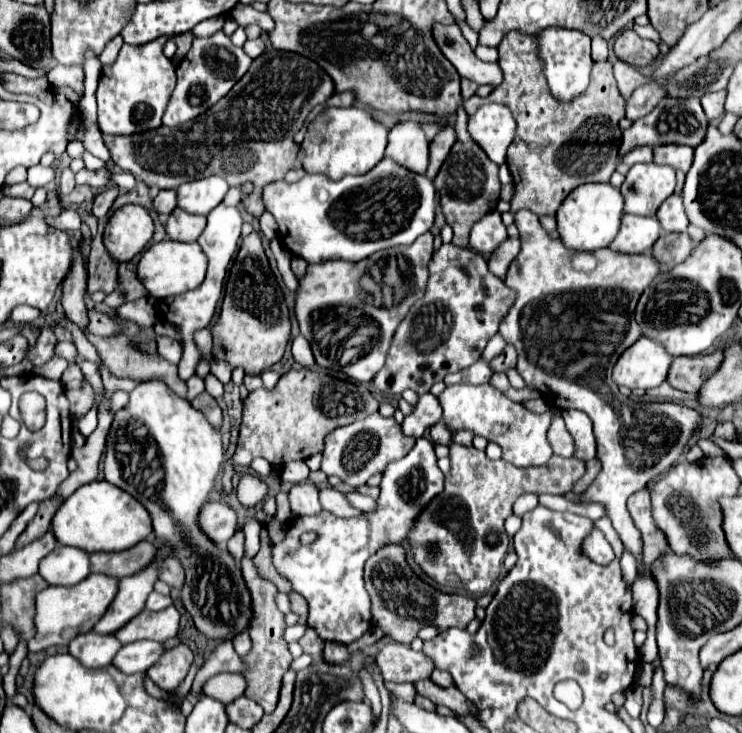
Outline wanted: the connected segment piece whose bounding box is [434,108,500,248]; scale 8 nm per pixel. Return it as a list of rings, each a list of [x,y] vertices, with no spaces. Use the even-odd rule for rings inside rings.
[[[460,108],[456,114],[456,142],[444,160],[444,166],[434,178],[436,192],[440,194],[440,206],[446,216],[448,226],[454,230],[452,244],[468,248],[470,228],[474,222],[478,222],[482,216],[492,212],[500,200],[500,180],[498,180],[498,166],[490,162],[490,158],[480,150],[480,146],[470,138],[466,130],[466,112]]]

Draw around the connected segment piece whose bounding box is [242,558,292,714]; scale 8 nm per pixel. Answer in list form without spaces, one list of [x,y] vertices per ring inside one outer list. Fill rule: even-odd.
[[[244,558],[242,560],[242,576],[244,582],[250,590],[250,598],[252,598],[252,626],[250,626],[250,634],[252,634],[252,650],[242,658],[244,664],[248,666],[248,670],[244,670],[244,678],[246,678],[246,696],[254,702],[258,702],[264,712],[274,712],[276,704],[278,704],[278,694],[280,694],[280,682],[284,672],[288,670],[292,656],[288,652],[286,642],[282,640],[282,632],[286,628],[284,624],[284,614],[276,608],[274,596],[276,596],[276,586],[264,578],[258,576],[256,566],[252,564],[252,560]]]

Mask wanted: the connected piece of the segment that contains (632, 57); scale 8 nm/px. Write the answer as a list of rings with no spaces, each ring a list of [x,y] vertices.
[[[624,30],[616,36],[614,54],[618,60],[628,62],[630,66],[648,66],[660,54],[660,48],[652,40],[640,38],[634,30]]]

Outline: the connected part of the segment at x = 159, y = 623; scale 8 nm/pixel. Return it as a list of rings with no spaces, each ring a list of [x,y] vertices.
[[[168,606],[166,610],[160,610],[160,612],[142,610],[136,618],[126,622],[116,632],[116,638],[120,638],[122,644],[130,644],[136,640],[164,642],[176,636],[178,622],[180,622],[180,612],[174,606]]]

